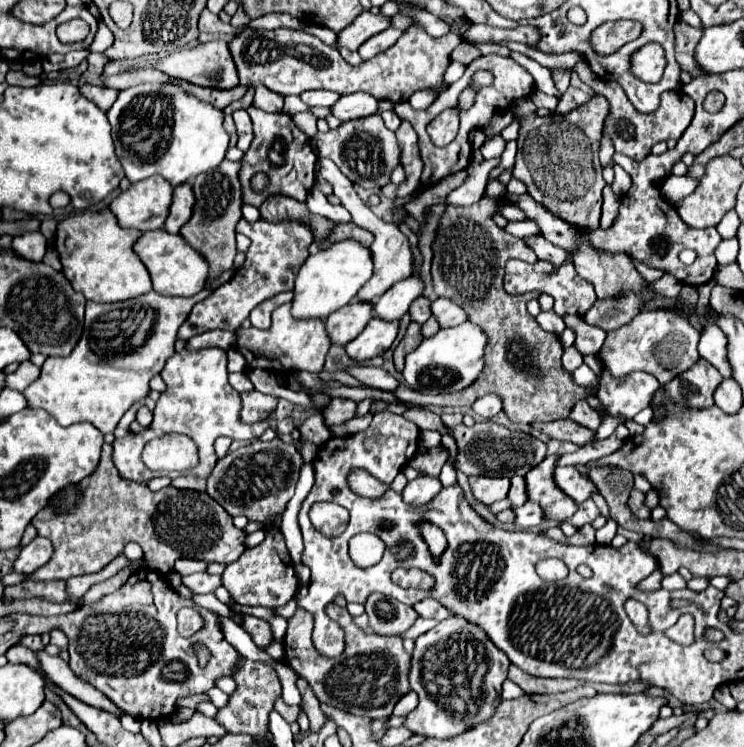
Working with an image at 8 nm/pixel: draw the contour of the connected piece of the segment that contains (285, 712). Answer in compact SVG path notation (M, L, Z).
M279 701L279 703L275 705L275 709L277 709L289 723L297 723L297 717L299 717L299 713L301 713L301 707L287 707L283 701Z

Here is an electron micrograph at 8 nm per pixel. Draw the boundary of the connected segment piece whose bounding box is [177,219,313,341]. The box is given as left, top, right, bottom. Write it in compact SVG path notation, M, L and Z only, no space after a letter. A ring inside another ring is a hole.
M241 219L237 231L251 239L251 247L247 251L247 259L243 267L233 275L229 283L223 283L213 291L213 295L209 295L207 299L203 299L199 305L193 307L187 321L179 327L177 339L187 341L193 335L205 333L209 329L235 331L235 327L239 327L249 317L251 309L257 307L263 299L293 289L293 279L299 267L303 265L303 261L309 257L307 247L313 243L311 229L297 221L267 223L259 219L257 223L247 223L245 219Z

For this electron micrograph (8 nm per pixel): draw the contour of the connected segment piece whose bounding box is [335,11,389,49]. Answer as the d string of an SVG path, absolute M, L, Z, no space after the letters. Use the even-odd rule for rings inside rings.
M363 11L349 27L345 27L341 33L337 33L337 43L335 47L347 47L347 49L357 49L361 43L365 43L371 35L383 31L389 27L389 19L383 17L381 13L371 13Z

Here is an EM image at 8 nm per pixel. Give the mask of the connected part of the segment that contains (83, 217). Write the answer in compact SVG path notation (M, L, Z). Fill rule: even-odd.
M83 211L65 217L59 221L55 237L63 275L77 293L95 303L119 303L149 293L153 289L149 273L133 253L133 243L139 235L141 231L121 229L111 211Z

